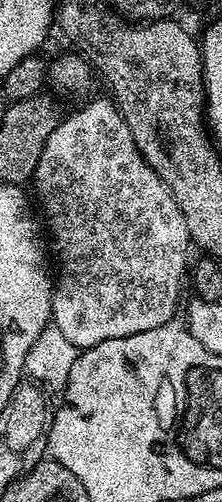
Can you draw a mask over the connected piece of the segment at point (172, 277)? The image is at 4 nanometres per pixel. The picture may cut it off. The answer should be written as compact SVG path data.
M97 98L74 114L62 117L43 144L31 186L37 189L48 237L53 237L52 253L57 253L51 322L71 344L88 348L103 340L135 336L174 321L181 277L186 277L185 261L191 251L187 220L183 220L183 212L179 212L179 204L175 204L167 184L159 180L139 152L131 128L127 128L112 101Z

